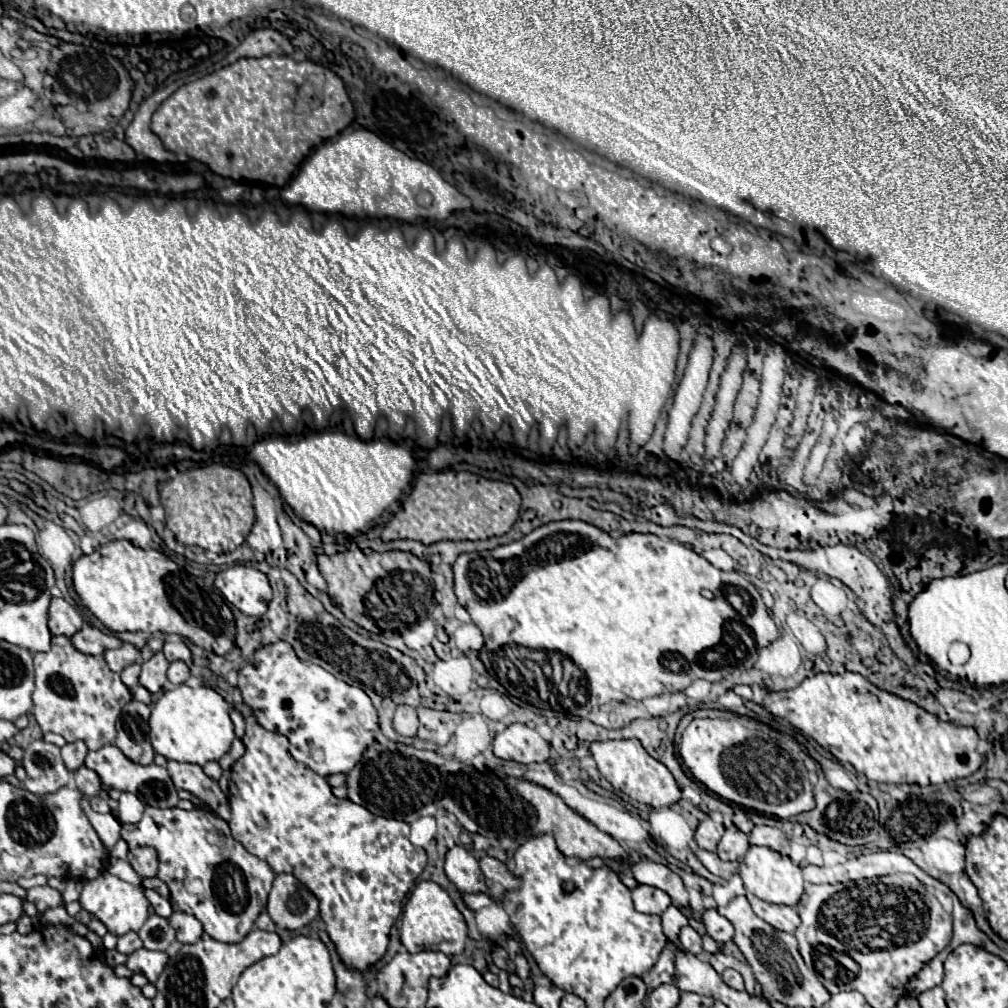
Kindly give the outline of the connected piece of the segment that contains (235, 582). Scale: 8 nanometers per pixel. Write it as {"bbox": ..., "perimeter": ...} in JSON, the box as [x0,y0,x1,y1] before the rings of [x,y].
{"bbox":[215,564,271,616],"perimeter":[[[235,564],[217,574],[215,586],[221,590],[227,602],[249,616],[259,616],[271,602],[271,586],[263,572]]]}

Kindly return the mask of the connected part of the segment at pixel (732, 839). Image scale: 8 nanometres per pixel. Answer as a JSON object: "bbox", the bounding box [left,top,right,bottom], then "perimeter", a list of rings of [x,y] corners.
{"bbox":[717,824,751,860],"perimeter":[[[729,824],[717,846],[717,854],[721,860],[741,860],[745,852],[749,850],[749,846],[751,844],[749,844],[747,834],[743,834],[739,828]]]}

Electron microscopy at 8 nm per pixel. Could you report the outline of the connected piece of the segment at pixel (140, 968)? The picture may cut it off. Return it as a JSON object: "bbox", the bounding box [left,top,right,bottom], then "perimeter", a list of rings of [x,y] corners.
{"bbox":[125,948,167,984],"perimeter":[[[139,948],[127,958],[125,966],[135,974],[147,976],[147,980],[153,984],[155,978],[159,978],[159,974],[163,972],[165,964],[167,964],[165,952],[153,952],[153,950],[147,950],[147,948]]]}

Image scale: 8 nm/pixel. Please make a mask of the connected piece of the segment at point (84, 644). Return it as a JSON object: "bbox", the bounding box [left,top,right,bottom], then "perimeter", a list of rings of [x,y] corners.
{"bbox":[71,626,123,654],"perimeter":[[[83,626],[77,634],[71,636],[73,646],[83,654],[103,654],[109,648],[119,648],[123,642],[115,636],[103,634],[99,628]]]}

